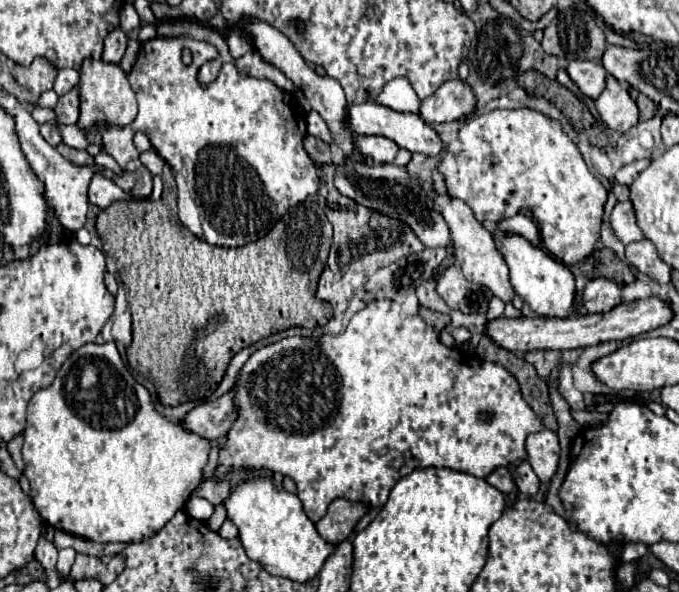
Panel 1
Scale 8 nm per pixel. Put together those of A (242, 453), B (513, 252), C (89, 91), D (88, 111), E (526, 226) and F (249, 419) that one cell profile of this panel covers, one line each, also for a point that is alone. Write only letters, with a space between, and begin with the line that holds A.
A F
B
C D
E

